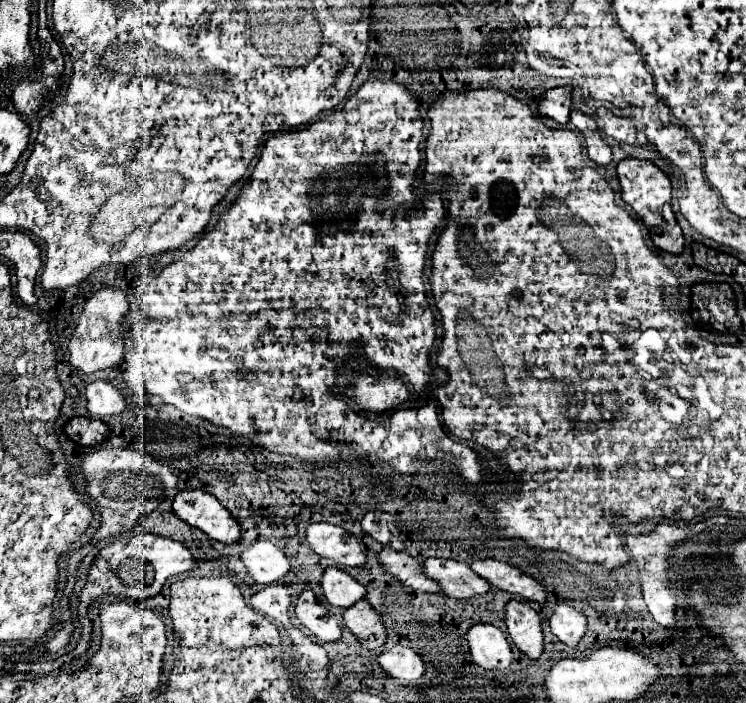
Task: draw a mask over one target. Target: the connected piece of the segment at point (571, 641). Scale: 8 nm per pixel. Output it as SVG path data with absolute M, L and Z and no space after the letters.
M566 603L556 605L548 623L552 633L570 647L574 647L586 633L586 617Z

